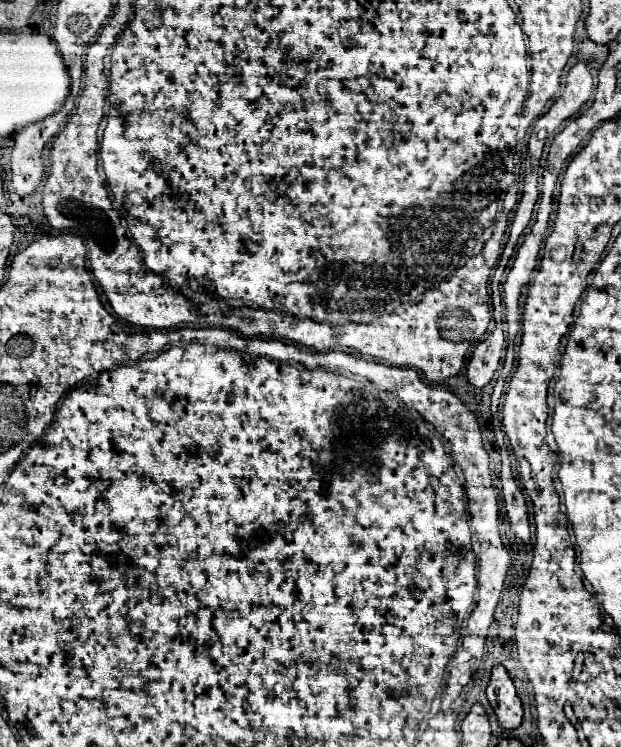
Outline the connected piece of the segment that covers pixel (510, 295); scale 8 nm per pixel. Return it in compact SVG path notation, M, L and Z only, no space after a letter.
M543 208L539 212L539 220L535 220L531 232L525 236L521 248L517 250L517 256L513 260L513 266L507 274L507 280L503 284L503 294L505 294L505 308L507 308L507 322L511 330L511 338L517 334L519 330L519 302L521 302L521 294L525 290L525 286L531 280L531 274L537 266L537 256L543 244L543 236L547 232L547 222L549 222L549 214L551 208Z

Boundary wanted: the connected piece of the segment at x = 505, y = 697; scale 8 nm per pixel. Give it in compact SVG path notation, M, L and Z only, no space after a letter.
M501 664L493 666L491 672L491 682L487 688L487 698L499 718L499 724L503 728L517 728L521 724L523 718L523 708L521 708L521 700L515 692L513 680L509 678L507 670Z

